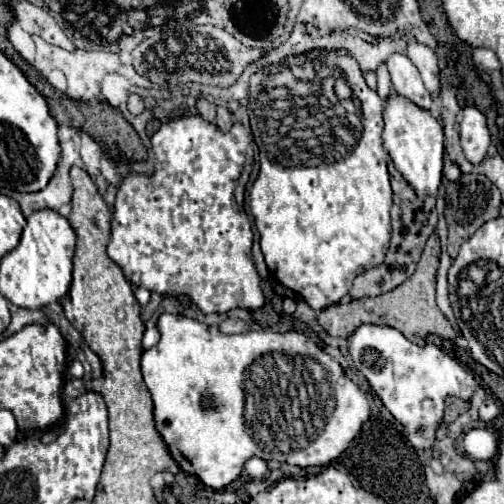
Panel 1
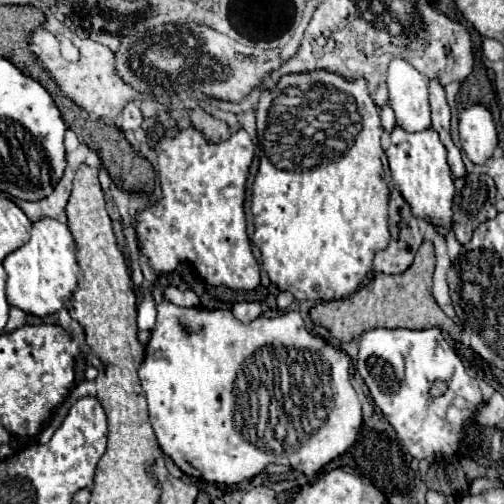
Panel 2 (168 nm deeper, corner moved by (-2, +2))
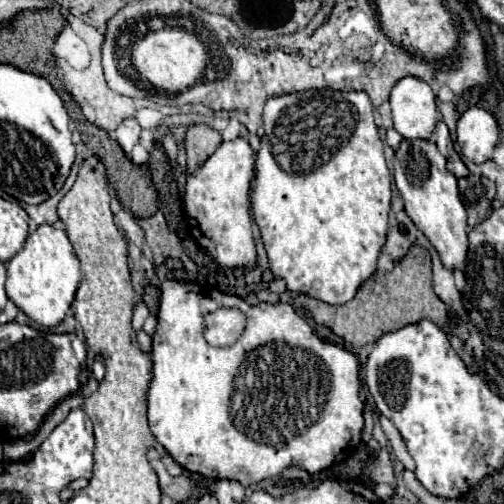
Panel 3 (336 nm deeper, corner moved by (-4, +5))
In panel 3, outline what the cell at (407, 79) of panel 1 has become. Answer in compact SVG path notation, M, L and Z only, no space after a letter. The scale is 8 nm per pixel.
M403 77L395 83L389 97L393 127L405 139L429 139L437 123L437 99L429 83L421 77Z

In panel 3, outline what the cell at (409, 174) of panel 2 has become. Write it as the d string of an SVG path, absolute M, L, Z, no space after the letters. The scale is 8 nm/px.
M403 139L395 149L395 185L403 197L405 211L437 249L441 261L449 269L465 267L467 253L467 211L461 203L457 179L447 169L447 159L429 139Z

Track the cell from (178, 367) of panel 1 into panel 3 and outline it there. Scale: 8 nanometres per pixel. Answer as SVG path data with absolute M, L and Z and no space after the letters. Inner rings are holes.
M165 281L161 285L161 301L159 301L157 319L159 319L159 325L157 325L155 335L153 335L153 351L151 351L153 379L151 379L151 385L147 391L149 427L151 427L153 435L157 437L157 441L169 451L169 455L187 471L201 473L201 475L211 477L211 479L235 479L243 487L249 487L249 485L255 485L267 477L279 475L283 469L287 469L291 465L301 467L309 473L319 473L319 471L331 467L333 463L343 461L359 445L361 429L363 429L363 409L365 409L363 401L359 399L359 361L347 349L321 341L313 333L309 323L305 319L301 319L289 303L277 303L277 305L259 303L257 307L251 307L241 297L235 297L235 295L223 295L215 289L207 291L195 283ZM219 307L237 307L247 317L247 325L245 325L243 335L231 347L209 347L209 343L203 337L203 319L207 317L207 313L211 313Z

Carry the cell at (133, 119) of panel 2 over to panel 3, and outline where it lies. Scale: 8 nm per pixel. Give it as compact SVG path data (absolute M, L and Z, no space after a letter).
M135 117L125 119L125 121L113 131L115 141L123 147L123 151L125 151L127 157L131 155L131 149L139 143L139 133L141 133L141 127L139 127L139 123L137 123Z

